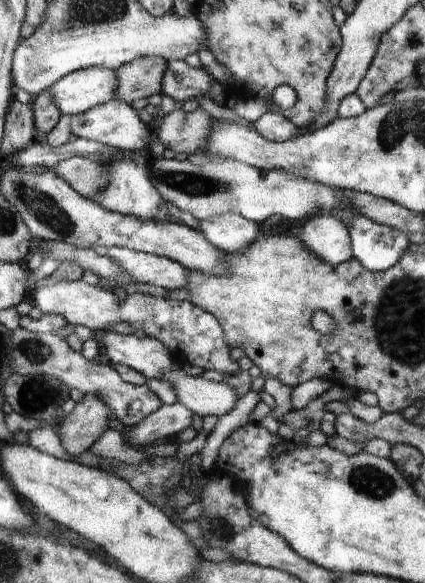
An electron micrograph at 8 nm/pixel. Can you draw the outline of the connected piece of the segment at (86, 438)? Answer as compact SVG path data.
M84 395L74 410L60 422L60 440L66 452L76 458L105 434L111 408L98 395Z

